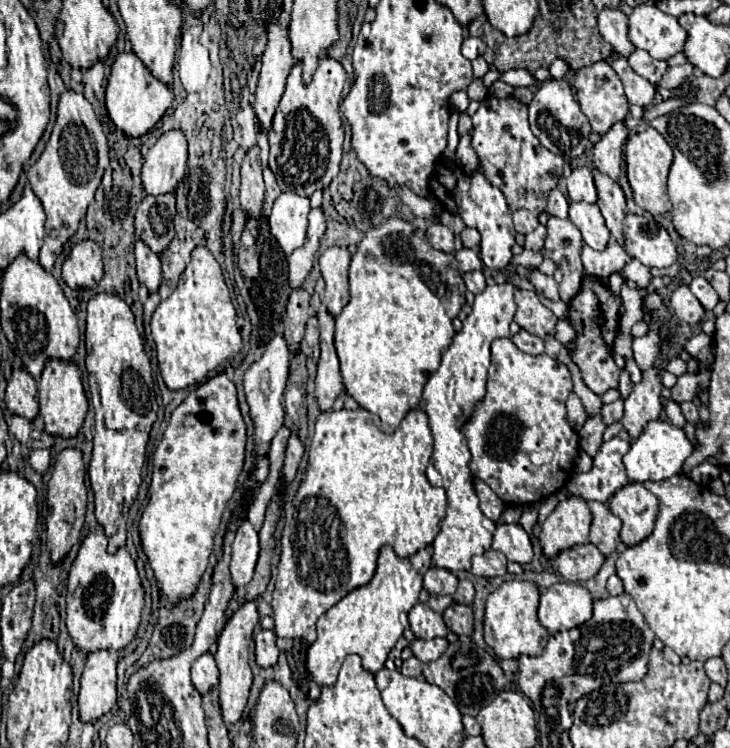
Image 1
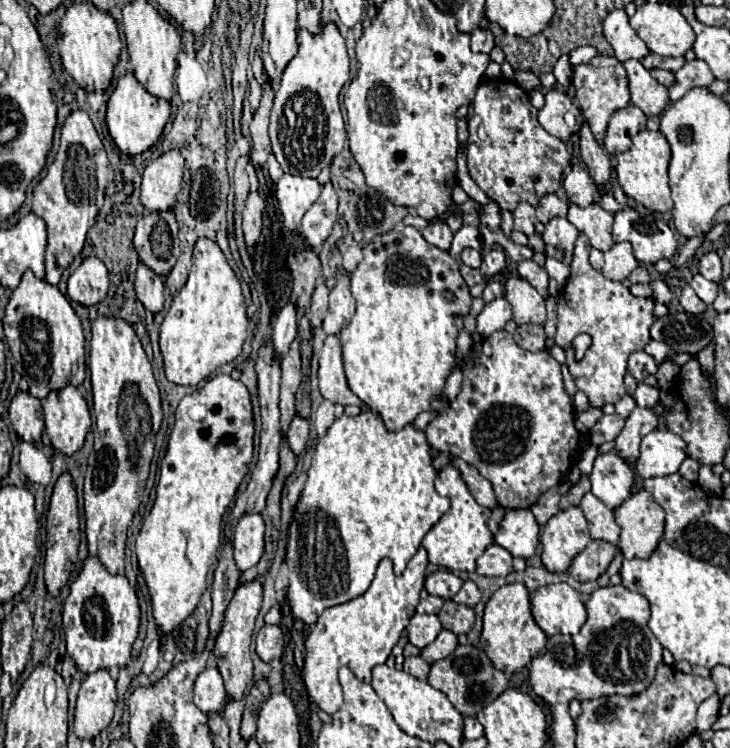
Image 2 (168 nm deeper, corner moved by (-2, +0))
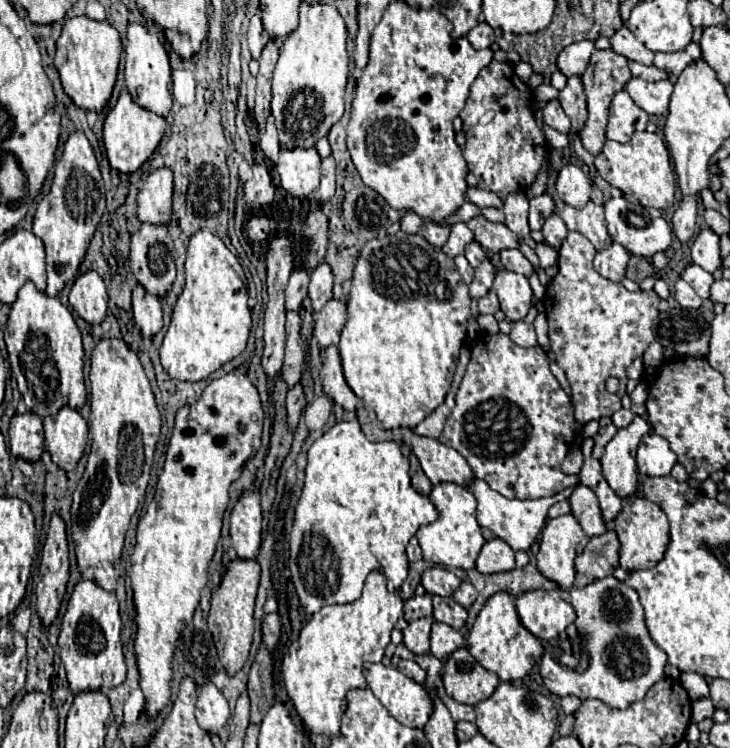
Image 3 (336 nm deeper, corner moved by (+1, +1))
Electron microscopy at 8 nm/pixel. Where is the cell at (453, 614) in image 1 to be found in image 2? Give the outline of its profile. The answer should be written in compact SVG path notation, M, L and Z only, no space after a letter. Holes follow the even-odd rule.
M446 600L442 610L438 612L438 618L446 630L454 634L468 634L474 624L474 610L466 604Z

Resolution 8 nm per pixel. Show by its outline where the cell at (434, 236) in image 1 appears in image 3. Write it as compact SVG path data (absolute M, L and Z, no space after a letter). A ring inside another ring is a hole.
M423 221L423 225L421 225L421 235L435 247L443 247L447 243L449 231L451 229L447 225L439 225L433 221Z

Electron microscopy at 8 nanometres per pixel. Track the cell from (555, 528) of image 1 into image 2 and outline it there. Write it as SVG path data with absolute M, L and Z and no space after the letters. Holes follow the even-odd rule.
M580 506L560 510L542 530L542 564L550 572L566 572L572 558L590 542L588 522Z

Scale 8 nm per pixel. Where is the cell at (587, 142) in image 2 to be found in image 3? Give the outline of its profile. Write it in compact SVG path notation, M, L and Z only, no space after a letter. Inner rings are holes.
M579 75L569 77L565 89L559 91L559 101L567 117L571 119L571 131L579 133L587 119L587 101L583 93L583 81Z

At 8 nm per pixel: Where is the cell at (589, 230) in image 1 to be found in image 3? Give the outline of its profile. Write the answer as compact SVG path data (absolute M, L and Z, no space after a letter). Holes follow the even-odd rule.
M589 201L583 209L565 205L561 217L569 231L577 231L585 235L595 245L595 249L607 249L613 243L607 233L607 221L603 215L603 207L595 205L593 201Z

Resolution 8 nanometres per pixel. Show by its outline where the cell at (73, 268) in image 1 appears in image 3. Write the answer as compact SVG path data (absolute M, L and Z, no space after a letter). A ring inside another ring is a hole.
M95 271L83 273L69 293L69 303L87 323L101 323L107 317L107 287L103 279Z

